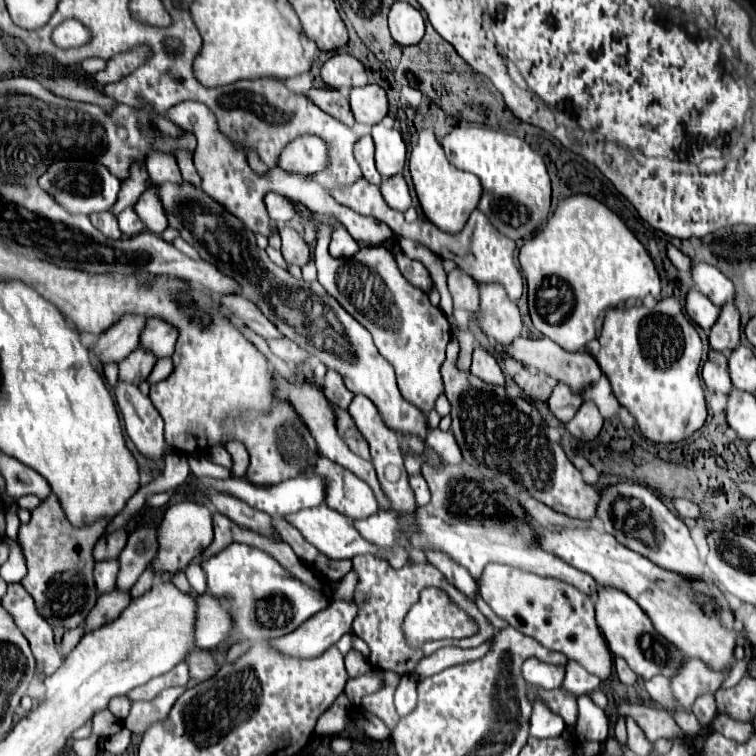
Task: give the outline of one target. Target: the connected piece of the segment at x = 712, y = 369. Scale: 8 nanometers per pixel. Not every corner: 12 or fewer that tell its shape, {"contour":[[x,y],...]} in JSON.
{"contour":[[710,350],[702,368],[708,390],[728,396],[728,360]]}

